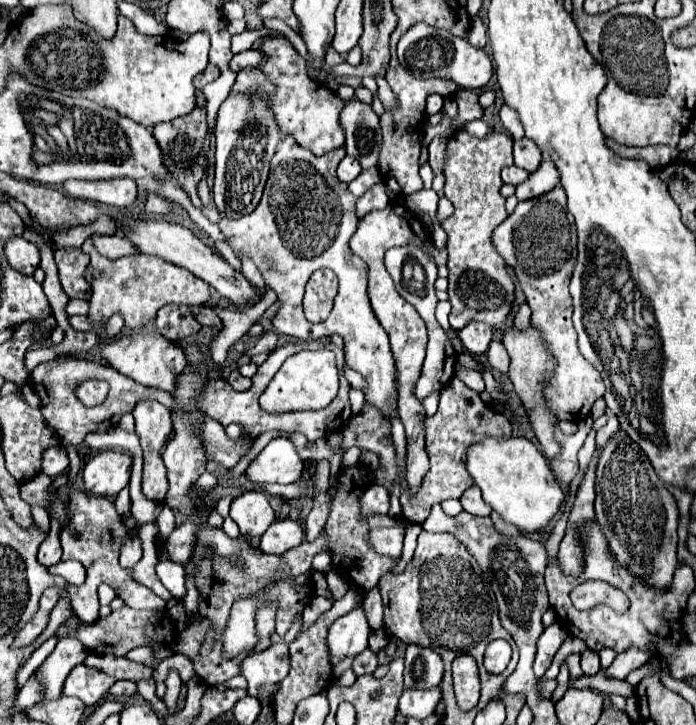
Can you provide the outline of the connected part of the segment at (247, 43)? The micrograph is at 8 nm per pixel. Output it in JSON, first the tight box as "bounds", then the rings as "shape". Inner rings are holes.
{"bounds":[232,28,278,54],"shape":[[[261,28],[256,30],[256,32],[248,32],[248,30],[246,30],[246,32],[242,32],[240,36],[232,36],[232,52],[238,54],[238,52],[244,52],[244,50],[252,48],[252,44],[254,44],[258,38],[262,38],[262,36],[276,37],[278,34],[267,28]]]}

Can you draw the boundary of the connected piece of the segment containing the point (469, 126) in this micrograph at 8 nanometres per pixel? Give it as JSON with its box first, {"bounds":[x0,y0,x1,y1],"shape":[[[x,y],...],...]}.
{"bounds":[460,120,490,136],"shape":[[[472,120],[472,122],[466,122],[464,126],[460,126],[460,130],[464,130],[464,132],[468,132],[468,134],[472,134],[472,136],[484,136],[484,134],[488,134],[488,130],[490,130],[490,126],[486,124],[486,122],[482,122],[482,120]]]}

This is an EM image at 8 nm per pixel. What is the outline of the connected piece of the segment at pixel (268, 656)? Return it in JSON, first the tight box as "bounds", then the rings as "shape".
{"bounds":[240,642,290,700],"shape":[[[280,642],[272,648],[246,656],[240,664],[242,676],[248,680],[248,694],[260,700],[260,688],[266,684],[282,682],[282,678],[288,674],[290,662],[288,662],[288,644]]]}

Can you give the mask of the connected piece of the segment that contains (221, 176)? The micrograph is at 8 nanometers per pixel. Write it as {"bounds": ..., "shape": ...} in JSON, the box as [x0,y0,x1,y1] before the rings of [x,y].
{"bounds":[214,68,282,218],"shape":[[[244,68],[238,72],[236,84],[230,96],[222,102],[216,122],[216,178],[214,178],[214,204],[220,216],[242,218],[250,214],[264,192],[268,180],[270,160],[276,146],[282,140],[280,130],[276,130],[276,118],[272,118],[272,108],[268,106],[268,94],[274,94],[272,82],[260,74],[256,68]]]}

